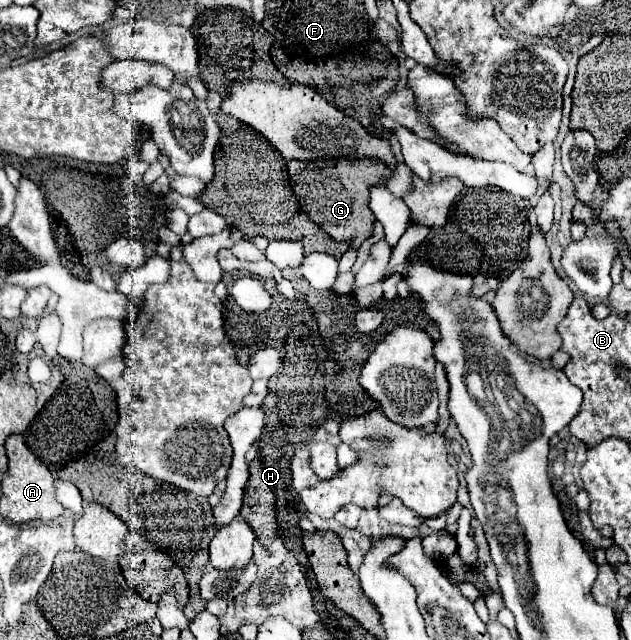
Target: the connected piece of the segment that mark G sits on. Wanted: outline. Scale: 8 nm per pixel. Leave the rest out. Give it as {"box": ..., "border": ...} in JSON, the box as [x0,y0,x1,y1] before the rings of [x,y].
{"box":[289,160,391,248],"border":[[[315,160],[301,162],[301,168],[289,168],[289,188],[295,192],[299,208],[335,242],[347,242],[349,248],[359,246],[371,238],[375,228],[375,216],[369,208],[369,192],[373,186],[383,184],[391,172],[379,160]]]}

